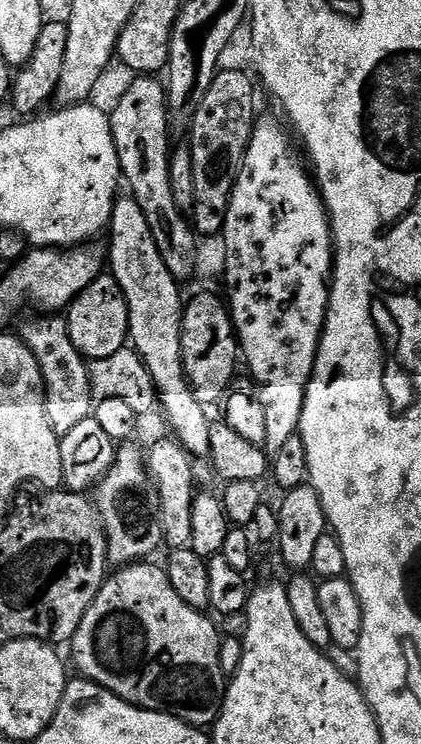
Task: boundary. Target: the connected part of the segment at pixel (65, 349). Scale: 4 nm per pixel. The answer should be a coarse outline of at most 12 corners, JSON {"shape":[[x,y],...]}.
{"shape":[[60,314],[18,329],[41,367],[50,426],[94,408],[89,365]]}

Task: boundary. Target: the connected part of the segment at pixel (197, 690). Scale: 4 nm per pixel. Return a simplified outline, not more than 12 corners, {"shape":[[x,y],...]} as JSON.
{"shape":[[152,563],[107,577],[77,673],[136,708],[215,725],[215,619]]}

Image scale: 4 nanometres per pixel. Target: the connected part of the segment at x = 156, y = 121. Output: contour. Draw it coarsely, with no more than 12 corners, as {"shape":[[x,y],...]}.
{"shape":[[136,78],[110,119],[127,191],[177,282],[197,233],[170,186],[166,88]]}

